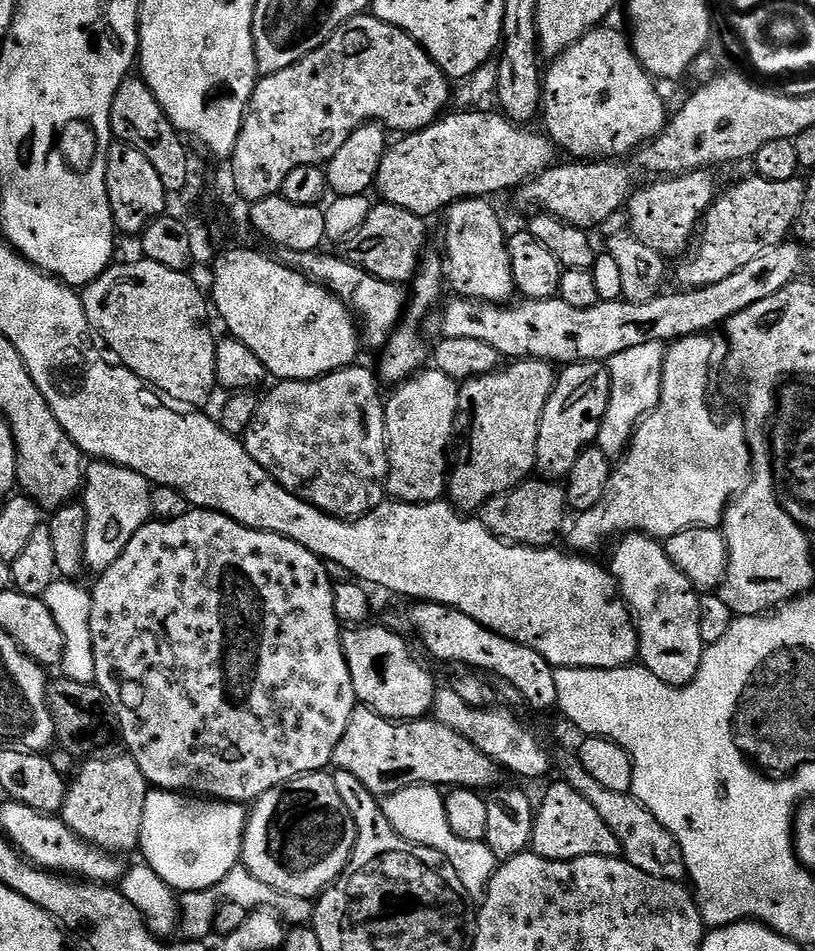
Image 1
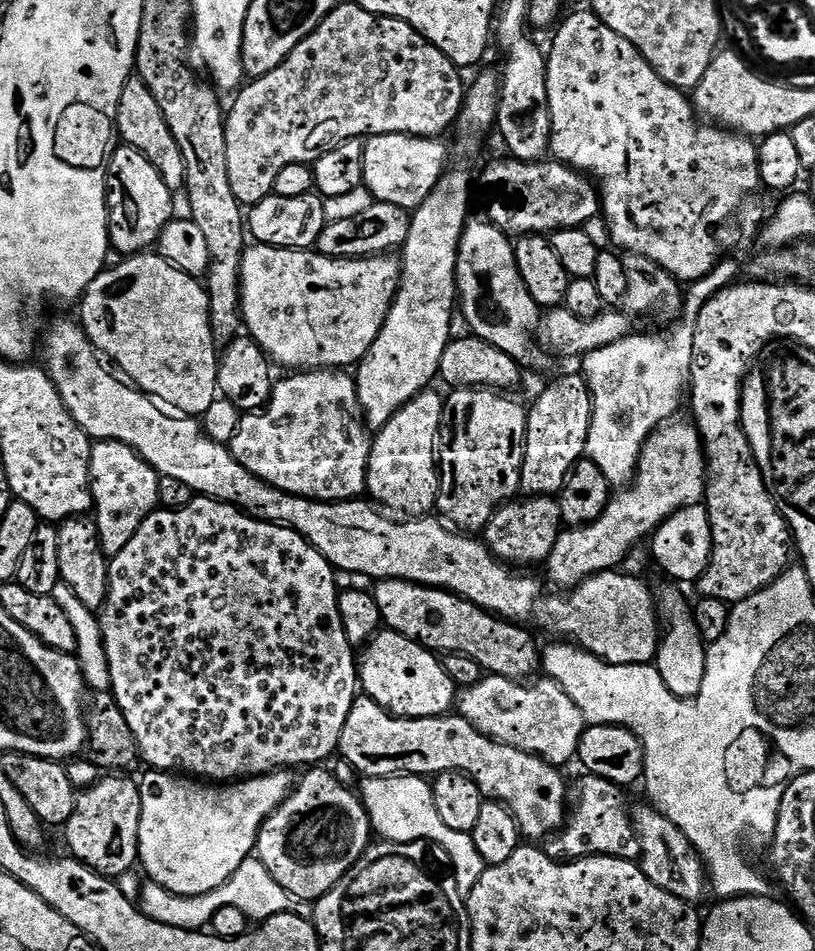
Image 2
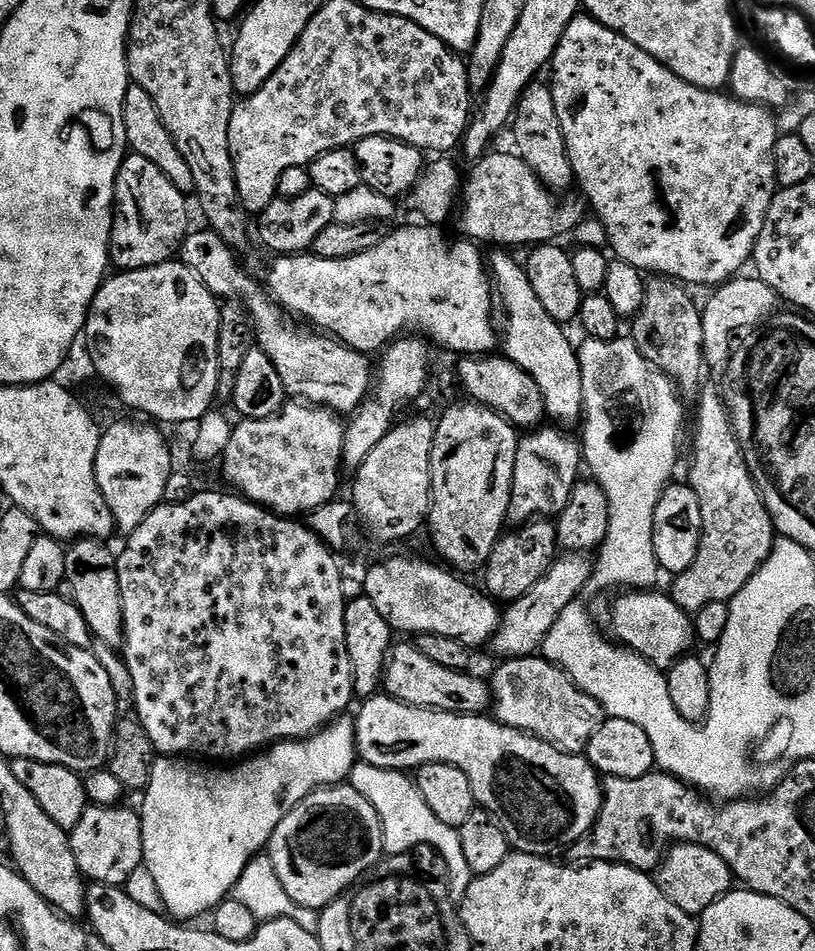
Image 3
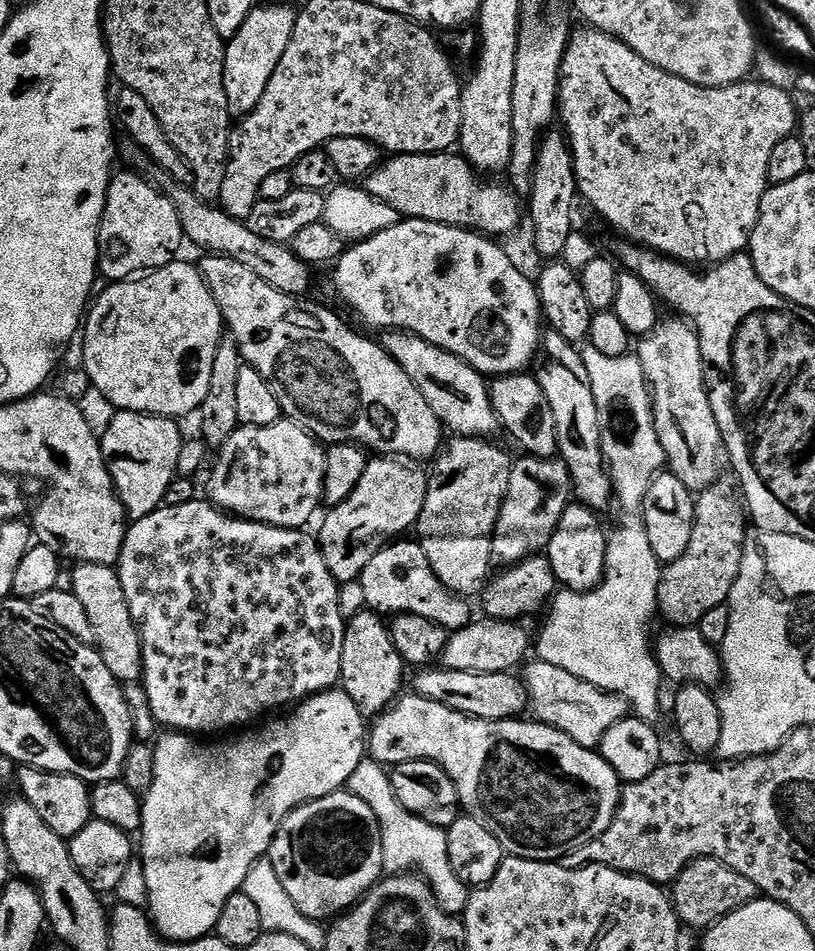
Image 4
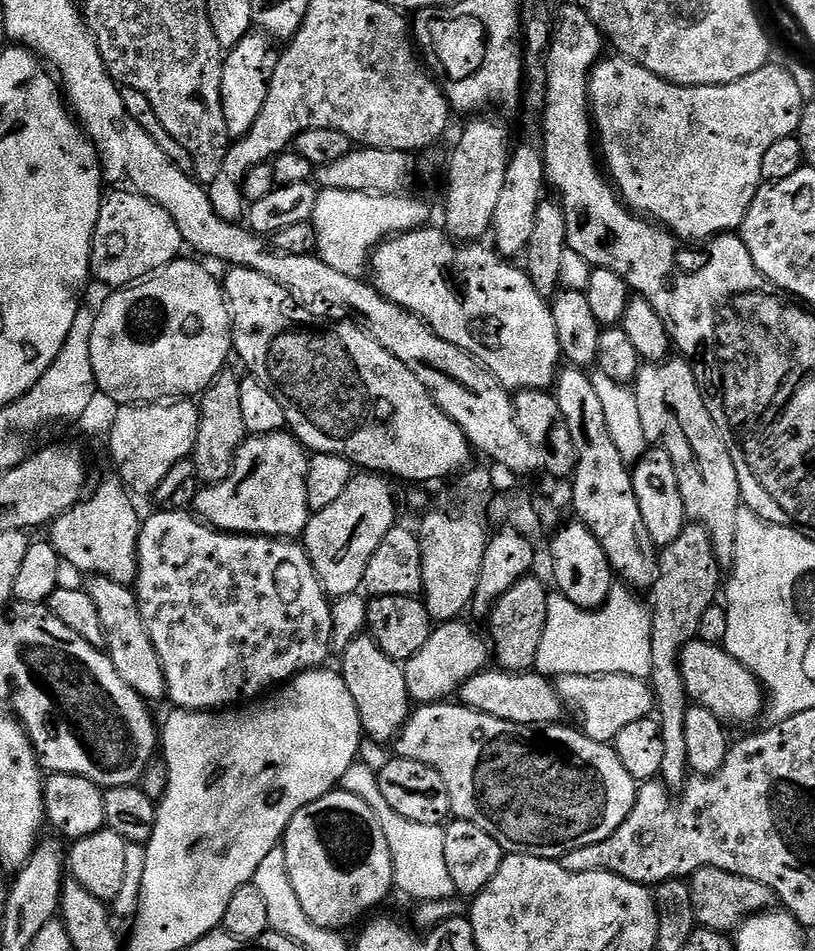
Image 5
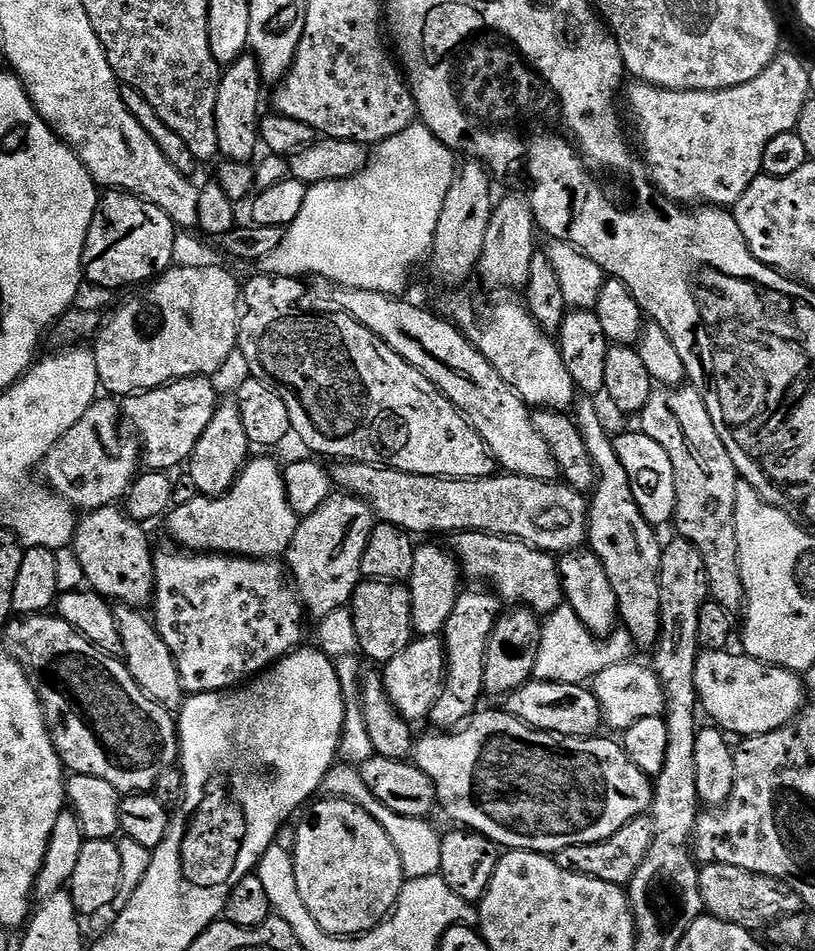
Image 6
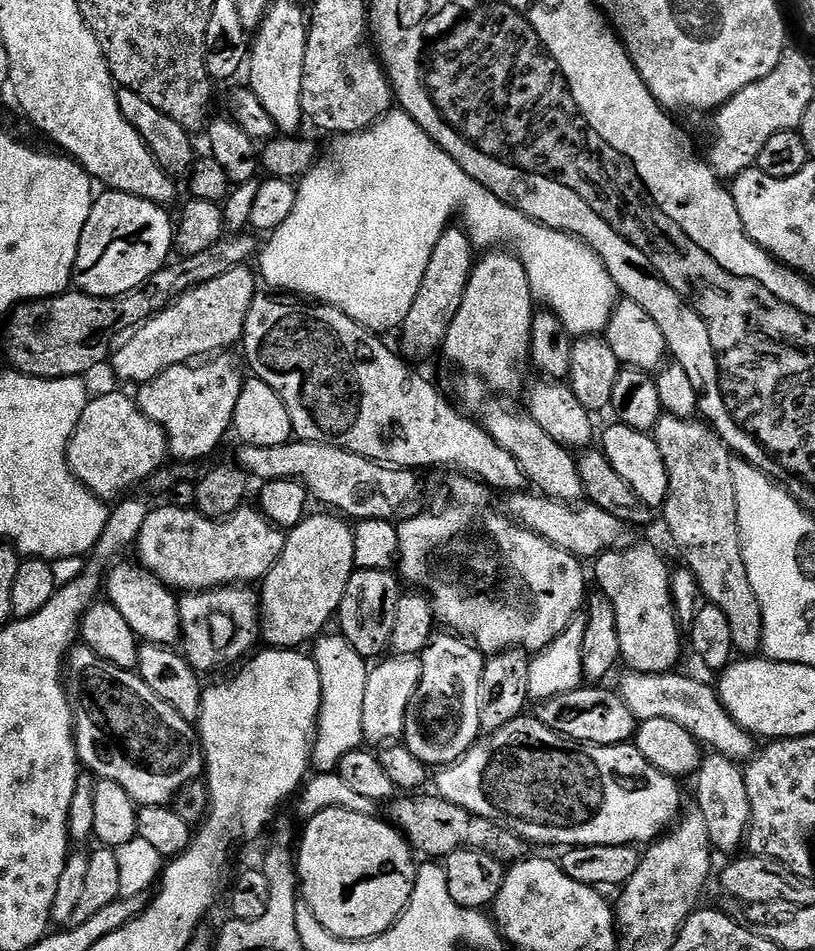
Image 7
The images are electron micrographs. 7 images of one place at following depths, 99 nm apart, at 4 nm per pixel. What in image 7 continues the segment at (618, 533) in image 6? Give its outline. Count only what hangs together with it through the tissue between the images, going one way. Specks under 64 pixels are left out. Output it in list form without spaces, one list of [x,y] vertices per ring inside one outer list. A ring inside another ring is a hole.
[[[636,544],[633,548],[629,546],[621,546],[604,552],[598,557],[595,557],[594,564],[596,564],[596,580],[600,583],[599,591],[612,599],[612,605],[614,606],[614,614],[616,615],[616,625],[618,626],[618,646],[620,647],[620,658],[623,663],[627,665],[631,671],[641,672],[642,674],[662,674],[663,672],[673,671],[677,667],[676,663],[680,660],[680,631],[682,631],[682,625],[679,620],[676,619],[676,607],[672,604],[672,591],[670,590],[670,567],[651,548],[648,544]]]

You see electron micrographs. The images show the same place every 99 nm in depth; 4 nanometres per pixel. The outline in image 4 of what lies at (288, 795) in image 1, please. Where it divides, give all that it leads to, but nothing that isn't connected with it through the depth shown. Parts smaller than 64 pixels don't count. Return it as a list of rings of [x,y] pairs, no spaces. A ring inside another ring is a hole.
[[[347,790],[312,800],[290,813],[272,839],[270,859],[294,906],[321,922],[347,912],[385,875],[378,818],[362,798]]]

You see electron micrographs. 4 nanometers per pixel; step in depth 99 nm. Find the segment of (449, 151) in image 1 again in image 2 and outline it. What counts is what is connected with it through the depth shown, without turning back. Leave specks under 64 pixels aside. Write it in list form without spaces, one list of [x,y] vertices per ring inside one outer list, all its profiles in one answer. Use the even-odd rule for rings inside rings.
[[[382,134],[364,140],[364,183],[373,201],[415,210],[443,178],[448,164],[448,148],[440,138]]]

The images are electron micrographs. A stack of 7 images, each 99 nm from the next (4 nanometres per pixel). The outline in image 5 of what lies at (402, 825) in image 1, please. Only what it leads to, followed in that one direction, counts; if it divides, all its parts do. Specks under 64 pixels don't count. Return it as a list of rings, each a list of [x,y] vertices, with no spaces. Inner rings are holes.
[[[363,762],[352,764],[350,770],[342,774],[339,787],[354,794],[354,798],[362,798],[362,802],[366,802],[370,810],[374,810],[374,818],[378,818],[378,826],[382,826],[382,834],[386,834],[386,842],[390,846],[395,891],[412,900],[428,900],[416,912],[416,920],[421,924],[419,927],[431,930],[444,920],[453,919],[457,912],[448,899],[455,897],[457,891],[454,882],[450,882],[450,870],[446,870],[444,828],[439,824],[426,826],[422,822],[410,822],[410,818],[402,818],[402,814],[390,810],[386,798],[382,798],[377,773]]]

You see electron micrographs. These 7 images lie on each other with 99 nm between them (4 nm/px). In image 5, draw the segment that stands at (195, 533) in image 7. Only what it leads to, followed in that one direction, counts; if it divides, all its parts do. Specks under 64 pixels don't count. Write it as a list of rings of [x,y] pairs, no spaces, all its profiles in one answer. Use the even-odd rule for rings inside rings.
[[[291,431],[271,432],[269,436],[252,436],[238,450],[230,474],[226,474],[222,482],[201,487],[200,493],[196,495],[195,515],[219,532],[233,532],[239,536],[303,537],[310,515],[306,494],[308,458],[309,453],[304,445]]]

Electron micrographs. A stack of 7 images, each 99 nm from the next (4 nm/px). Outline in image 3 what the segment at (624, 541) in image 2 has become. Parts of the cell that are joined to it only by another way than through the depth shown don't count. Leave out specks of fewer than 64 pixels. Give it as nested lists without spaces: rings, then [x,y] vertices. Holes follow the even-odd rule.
[[[564,554],[557,559],[556,563],[550,566],[550,570],[546,573],[537,584],[529,590],[525,596],[518,598],[513,604],[507,605],[506,611],[503,613],[500,621],[500,629],[492,636],[490,648],[500,655],[500,658],[515,658],[517,656],[534,656],[543,649],[546,642],[546,634],[550,634],[550,630],[554,627],[554,622],[558,622],[558,618],[562,615],[562,610],[566,610],[566,606],[577,603],[578,598],[589,587],[592,578],[593,561],[584,554]]]

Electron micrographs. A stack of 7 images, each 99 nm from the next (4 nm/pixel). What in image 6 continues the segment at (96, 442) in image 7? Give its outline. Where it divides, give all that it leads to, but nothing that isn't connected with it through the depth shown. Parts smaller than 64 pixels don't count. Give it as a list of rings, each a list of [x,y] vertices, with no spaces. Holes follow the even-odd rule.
[[[115,399],[95,400],[90,410],[86,410],[86,414],[82,414],[82,418],[78,418],[62,438],[58,438],[56,445],[46,454],[42,473],[47,487],[73,508],[85,513],[119,505],[127,497],[142,464],[139,443],[131,435],[124,436],[120,424],[122,408]]]

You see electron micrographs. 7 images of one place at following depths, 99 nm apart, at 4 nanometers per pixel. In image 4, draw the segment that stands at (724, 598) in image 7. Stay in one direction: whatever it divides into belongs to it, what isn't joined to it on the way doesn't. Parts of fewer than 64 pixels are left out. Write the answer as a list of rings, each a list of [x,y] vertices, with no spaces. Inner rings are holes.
[[[672,314],[661,318],[639,341],[634,355],[640,360],[644,376],[648,379],[648,388],[652,392],[652,413],[654,414],[654,430],[658,432],[658,442],[662,442],[667,471],[673,472],[686,486],[688,491],[699,494],[707,488],[715,488],[721,483],[720,475],[726,472],[726,453],[724,439],[718,430],[718,422],[714,418],[714,410],[710,406],[708,387],[704,381],[704,363],[698,346],[696,329],[689,321],[679,315]]]

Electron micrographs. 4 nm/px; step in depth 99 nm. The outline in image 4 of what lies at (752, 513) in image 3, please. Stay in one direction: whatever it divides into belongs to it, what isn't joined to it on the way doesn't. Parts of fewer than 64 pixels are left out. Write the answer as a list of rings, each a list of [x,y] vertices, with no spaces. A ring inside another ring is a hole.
[[[724,487],[707,488],[699,493],[690,546],[686,546],[682,558],[673,564],[663,565],[656,606],[659,615],[664,615],[671,627],[698,626],[708,611],[714,610],[714,606],[727,604],[730,590],[740,573],[744,541],[750,535],[750,524],[746,519],[745,505],[738,499],[737,493]]]

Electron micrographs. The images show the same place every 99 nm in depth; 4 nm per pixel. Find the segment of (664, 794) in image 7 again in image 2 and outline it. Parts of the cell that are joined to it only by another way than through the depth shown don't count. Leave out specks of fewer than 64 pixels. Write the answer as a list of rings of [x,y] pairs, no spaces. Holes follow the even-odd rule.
[[[360,694],[357,695],[354,706],[350,710],[350,714],[346,714],[346,726],[342,726],[342,738],[340,739],[340,747],[338,749],[339,755],[342,757],[343,763],[349,764],[356,769],[361,777],[371,778],[373,776],[423,776],[425,778],[435,778],[442,772],[464,772],[471,778],[478,786],[478,790],[490,800],[497,800],[498,803],[504,804],[509,810],[510,814],[514,814],[514,818],[520,827],[521,837],[530,839],[532,842],[540,842],[543,836],[548,836],[559,833],[566,823],[566,813],[570,808],[570,796],[568,800],[568,784],[564,781],[564,776],[559,767],[554,764],[547,764],[547,762],[540,756],[531,756],[522,750],[514,750],[514,746],[506,746],[500,744],[496,740],[491,740],[489,736],[483,736],[469,720],[463,720],[459,714],[449,714],[447,716],[435,716],[434,718],[418,718],[417,720],[401,720],[390,713],[382,706],[378,706],[369,696]]]

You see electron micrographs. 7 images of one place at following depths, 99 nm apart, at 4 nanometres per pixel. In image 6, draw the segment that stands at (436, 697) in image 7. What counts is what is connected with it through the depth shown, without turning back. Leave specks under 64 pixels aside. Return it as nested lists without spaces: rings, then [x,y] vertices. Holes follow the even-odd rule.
[[[472,586],[472,589],[461,591],[460,597],[454,602],[454,610],[450,610],[450,618],[446,618],[446,626],[442,633],[444,650],[446,653],[446,671],[444,673],[444,689],[438,694],[438,702],[434,702],[430,717],[431,727],[436,730],[455,730],[465,722],[472,719],[477,711],[480,696],[484,691],[484,659],[486,658],[486,646],[490,634],[494,630],[498,617],[502,612],[502,601],[495,592],[485,590],[483,587]]]

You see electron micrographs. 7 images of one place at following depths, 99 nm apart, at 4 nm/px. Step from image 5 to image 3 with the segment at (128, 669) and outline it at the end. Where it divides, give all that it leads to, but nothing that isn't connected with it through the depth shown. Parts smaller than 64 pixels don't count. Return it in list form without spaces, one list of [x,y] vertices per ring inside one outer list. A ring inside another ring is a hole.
[[[81,538],[66,548],[66,574],[64,584],[67,595],[82,610],[86,626],[90,626],[92,639],[97,645],[115,650],[124,646],[124,619],[122,618],[122,590],[118,586],[117,553],[111,552],[98,538]]]

